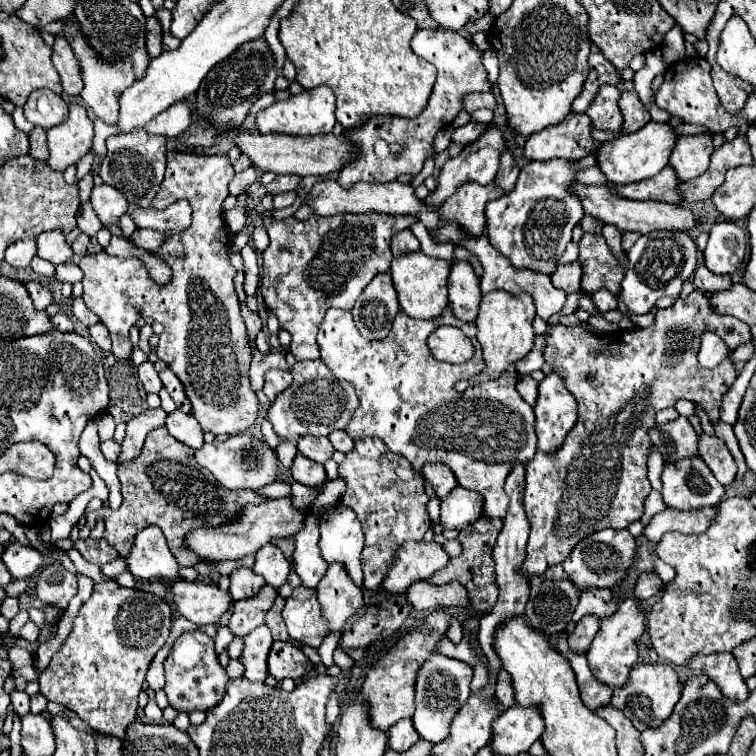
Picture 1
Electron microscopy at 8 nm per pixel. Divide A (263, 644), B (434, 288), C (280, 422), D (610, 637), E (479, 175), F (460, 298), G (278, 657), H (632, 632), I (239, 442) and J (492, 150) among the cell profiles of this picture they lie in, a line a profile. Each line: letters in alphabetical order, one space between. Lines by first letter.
A
B
C
D H
E J
F
G
I

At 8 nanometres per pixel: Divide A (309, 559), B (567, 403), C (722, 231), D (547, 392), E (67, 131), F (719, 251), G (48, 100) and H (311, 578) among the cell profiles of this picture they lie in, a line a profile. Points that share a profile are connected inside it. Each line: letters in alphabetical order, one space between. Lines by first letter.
A H
B D
C F
E
G

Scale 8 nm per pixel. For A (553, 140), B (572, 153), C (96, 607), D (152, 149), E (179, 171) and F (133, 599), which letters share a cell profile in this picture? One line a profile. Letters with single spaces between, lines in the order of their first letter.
A B
C F
D
E

